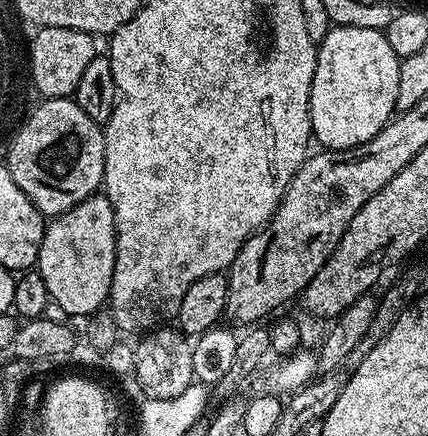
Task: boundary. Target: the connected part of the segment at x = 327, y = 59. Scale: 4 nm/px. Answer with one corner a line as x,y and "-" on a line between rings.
332,26
328,35
318,43
316,71
310,92
312,137
321,142
325,151
353,150
366,144
382,127
388,125
397,113
398,86
401,59
390,48
387,33
370,28

